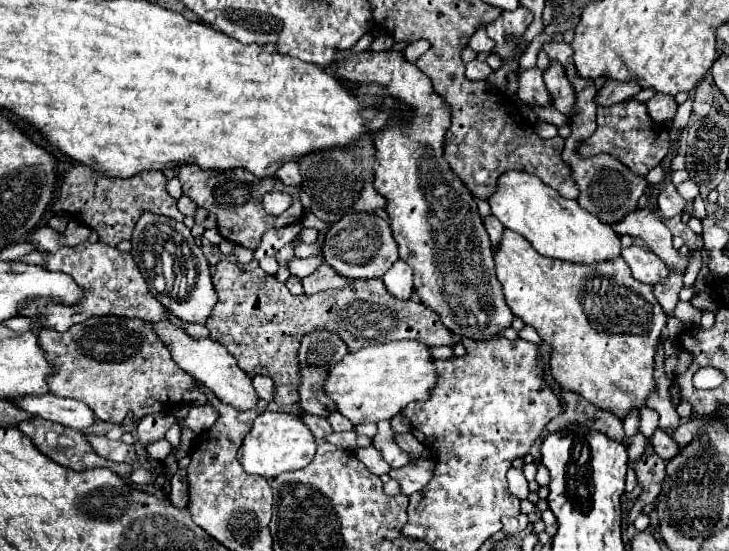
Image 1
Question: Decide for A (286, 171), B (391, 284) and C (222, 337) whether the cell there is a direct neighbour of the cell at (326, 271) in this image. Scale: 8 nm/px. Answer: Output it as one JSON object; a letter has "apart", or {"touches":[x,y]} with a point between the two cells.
{"A":"apart","B":"apart","C":{"touches":[327,289]}}

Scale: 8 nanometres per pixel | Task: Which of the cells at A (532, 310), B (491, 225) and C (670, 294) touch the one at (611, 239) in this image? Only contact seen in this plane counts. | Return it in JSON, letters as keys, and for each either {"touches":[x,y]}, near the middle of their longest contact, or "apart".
{"A":{"touches":[556,258]},"B":{"touches":[498,220]},"C":"apart"}

